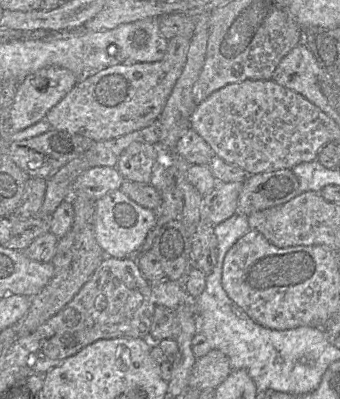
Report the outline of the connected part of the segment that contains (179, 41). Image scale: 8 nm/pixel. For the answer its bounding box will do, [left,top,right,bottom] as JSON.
[46,36,191,141]

